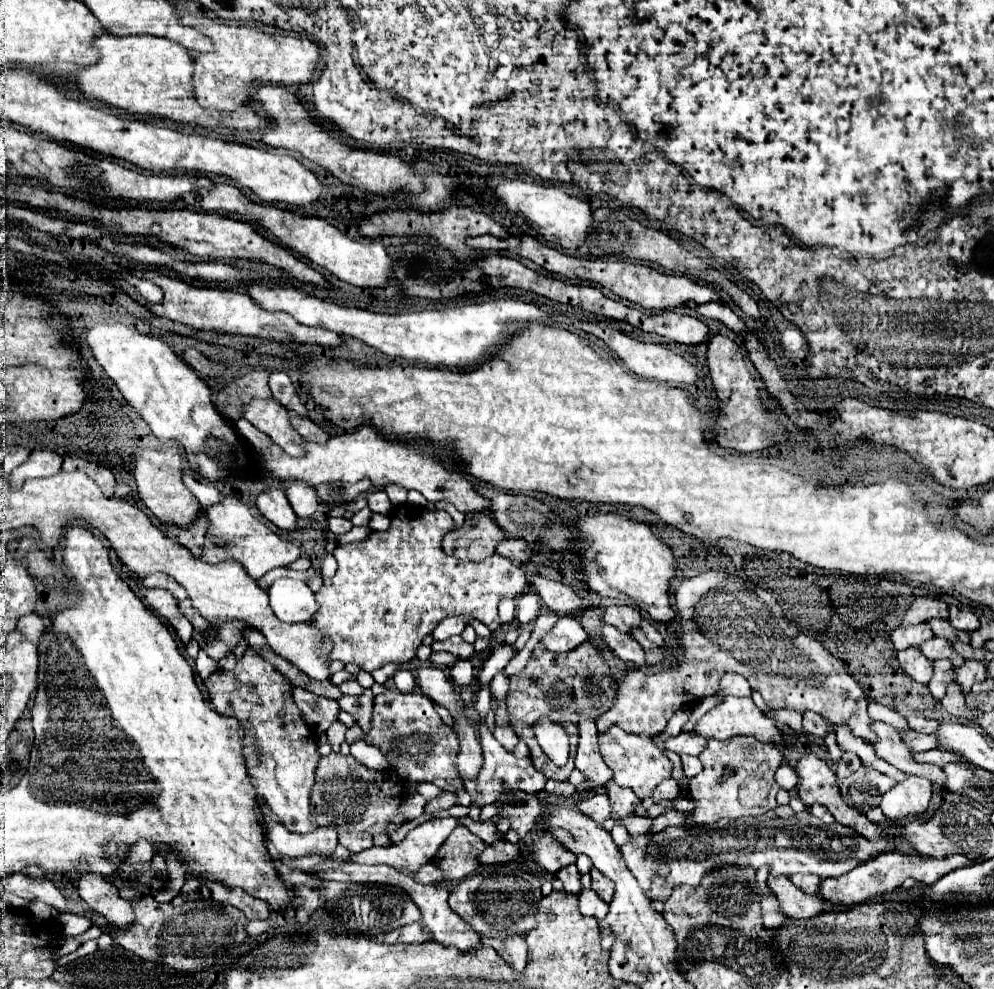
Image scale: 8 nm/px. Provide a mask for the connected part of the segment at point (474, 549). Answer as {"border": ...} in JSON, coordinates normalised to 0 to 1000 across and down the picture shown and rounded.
{"border":[[[487,518],[479,526],[469,526],[463,536],[449,540],[445,554],[463,566],[487,566],[499,558],[505,546],[509,546],[509,538]]]}

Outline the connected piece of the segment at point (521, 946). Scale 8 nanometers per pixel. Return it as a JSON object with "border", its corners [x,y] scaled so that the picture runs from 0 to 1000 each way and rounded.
{"border":[[[487,946],[485,948],[487,954],[495,957],[499,963],[503,963],[503,967],[507,967],[507,971],[511,971],[511,975],[519,981],[527,981],[529,979],[529,973],[531,973],[531,957],[529,957],[529,946],[513,946],[513,948],[507,948],[507,950],[501,950],[501,948],[491,948]]]}

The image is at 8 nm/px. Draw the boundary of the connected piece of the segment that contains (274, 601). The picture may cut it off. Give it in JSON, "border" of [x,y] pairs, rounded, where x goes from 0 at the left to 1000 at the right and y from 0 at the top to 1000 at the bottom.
{"border":[[[282,584],[270,595],[272,613],[284,629],[310,629],[320,619],[316,599],[308,588]]]}

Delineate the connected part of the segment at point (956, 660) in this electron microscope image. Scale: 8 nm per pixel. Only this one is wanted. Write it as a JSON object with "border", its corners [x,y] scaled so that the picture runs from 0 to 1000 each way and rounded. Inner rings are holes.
{"border":[[[938,645],[938,647],[930,649],[930,651],[926,653],[926,657],[928,657],[930,663],[932,663],[934,667],[938,667],[938,669],[944,667],[944,665],[956,665],[960,673],[970,671],[970,665],[958,655],[958,651],[954,651],[952,645]]]}

